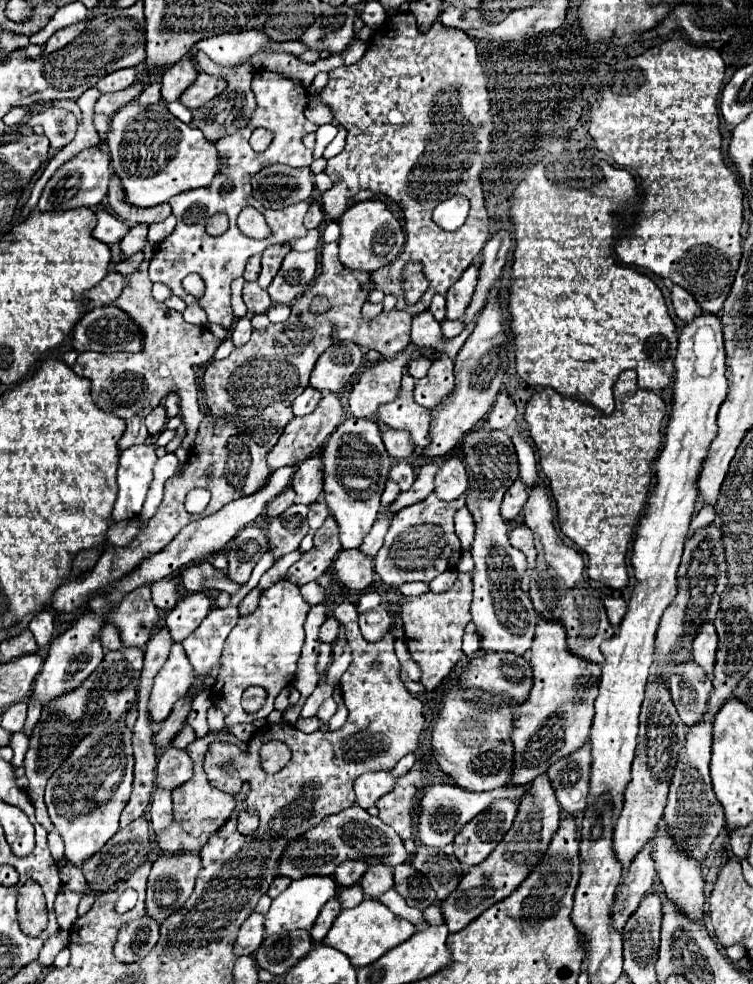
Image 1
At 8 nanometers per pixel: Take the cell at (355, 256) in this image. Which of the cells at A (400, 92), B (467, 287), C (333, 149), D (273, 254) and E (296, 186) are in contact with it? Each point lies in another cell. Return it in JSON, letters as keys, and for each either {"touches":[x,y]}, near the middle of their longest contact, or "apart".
{"A":{"touches":[398,254]},"B":"apart","C":"apart","D":"apart","E":"apart"}

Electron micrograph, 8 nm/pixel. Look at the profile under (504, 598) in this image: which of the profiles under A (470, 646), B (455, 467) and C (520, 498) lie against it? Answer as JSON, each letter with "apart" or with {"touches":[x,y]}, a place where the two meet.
{"A":{"touches":[479,640]},"B":{"touches":[465,466]},"C":{"touches":[502,500]}}

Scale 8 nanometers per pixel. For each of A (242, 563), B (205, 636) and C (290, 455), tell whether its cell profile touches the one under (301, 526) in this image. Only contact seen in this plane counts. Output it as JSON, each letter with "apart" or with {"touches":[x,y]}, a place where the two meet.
{"A":{"touches":[267,540]},"B":{"touches":[272,556]},"C":"apart"}

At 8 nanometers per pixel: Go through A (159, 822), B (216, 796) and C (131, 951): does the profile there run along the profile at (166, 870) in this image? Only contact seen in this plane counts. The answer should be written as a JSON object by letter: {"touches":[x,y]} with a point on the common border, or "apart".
{"A":"apart","B":{"touches":[179,852]},"C":{"touches":[153,918]}}

